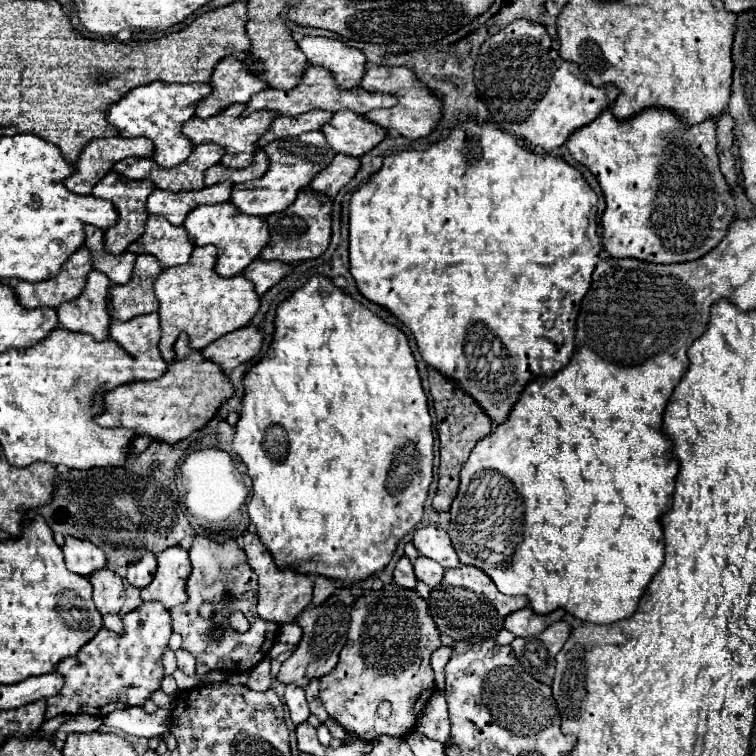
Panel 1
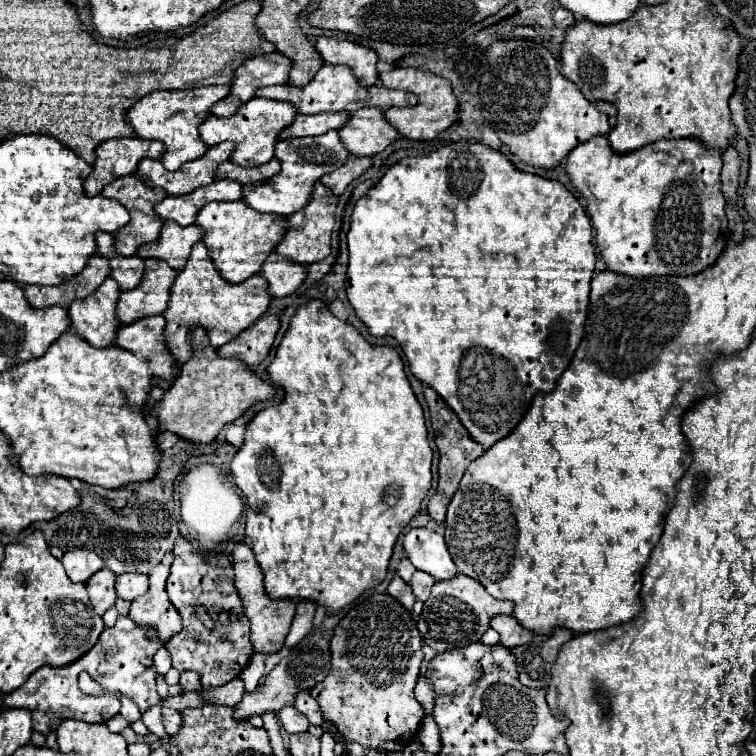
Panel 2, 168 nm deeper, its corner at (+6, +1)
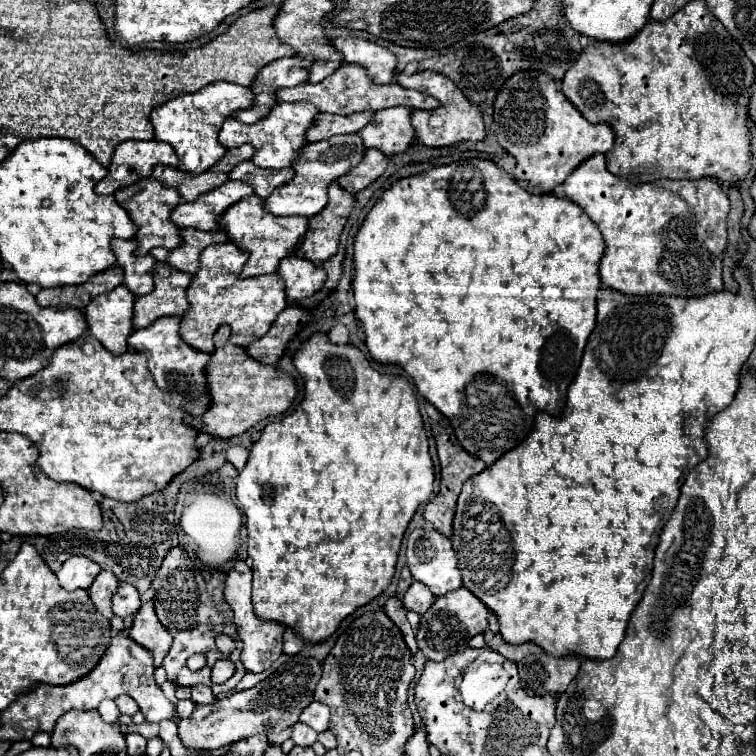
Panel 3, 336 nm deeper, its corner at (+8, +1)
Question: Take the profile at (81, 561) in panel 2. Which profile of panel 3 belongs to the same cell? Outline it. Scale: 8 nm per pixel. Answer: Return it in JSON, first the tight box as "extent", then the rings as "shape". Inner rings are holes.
{"extent":[56,555,102,591],"shape":[[[76,555],[76,557],[70,557],[62,565],[62,569],[56,573],[56,577],[64,589],[76,591],[76,589],[88,589],[100,571],[102,569],[98,563],[92,563],[90,559]]]}

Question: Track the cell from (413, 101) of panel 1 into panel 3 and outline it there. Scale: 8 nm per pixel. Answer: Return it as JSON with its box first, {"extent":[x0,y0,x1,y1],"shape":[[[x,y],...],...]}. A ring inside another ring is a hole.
{"extent":[398,71,486,147],"shape":[[[420,71],[416,75],[398,75],[398,83],[408,87],[408,89],[416,89],[422,91],[426,95],[436,97],[438,101],[442,101],[442,105],[434,111],[414,111],[412,113],[412,125],[416,131],[416,137],[426,145],[426,147],[452,147],[460,141],[482,141],[486,137],[484,131],[484,121],[482,121],[482,111],[478,105],[470,103],[468,97],[464,97],[464,93],[442,73],[436,71]]]}

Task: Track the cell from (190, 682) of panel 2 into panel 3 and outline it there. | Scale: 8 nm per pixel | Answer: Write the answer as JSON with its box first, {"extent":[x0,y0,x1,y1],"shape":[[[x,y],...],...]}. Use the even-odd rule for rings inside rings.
{"extent":[192,685,216,705],"shape":[[[204,685],[192,687],[192,699],[194,699],[194,703],[198,703],[198,705],[210,705],[210,703],[216,701],[214,693],[212,693],[208,687],[204,687]]]}

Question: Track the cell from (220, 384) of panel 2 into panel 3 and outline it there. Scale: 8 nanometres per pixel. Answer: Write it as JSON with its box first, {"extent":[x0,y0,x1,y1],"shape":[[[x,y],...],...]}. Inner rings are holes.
{"extent":[186,327,298,437],"shape":[[[220,327],[214,335],[216,351],[212,353],[212,359],[206,369],[208,385],[210,385],[210,393],[212,393],[212,405],[210,405],[208,413],[204,413],[198,419],[186,417],[186,423],[194,425],[202,433],[210,433],[216,437],[242,435],[256,423],[260,423],[272,415],[286,413],[298,395],[296,381],[290,373],[286,373],[274,365],[264,365],[264,363],[252,359],[244,347],[230,343],[228,337],[230,337],[230,327]]]}

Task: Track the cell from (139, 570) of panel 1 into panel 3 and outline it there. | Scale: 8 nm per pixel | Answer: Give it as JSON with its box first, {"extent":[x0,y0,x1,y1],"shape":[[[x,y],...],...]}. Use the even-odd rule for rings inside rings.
{"extent":[112,583,140,617],"shape":[[[122,583],[116,595],[112,597],[112,611],[118,617],[132,617],[140,609],[140,593],[132,585]]]}

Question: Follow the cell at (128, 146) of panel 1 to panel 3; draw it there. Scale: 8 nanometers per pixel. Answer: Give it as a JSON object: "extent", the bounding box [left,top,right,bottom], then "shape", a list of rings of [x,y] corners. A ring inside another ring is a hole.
{"extent":[96,141,178,195],"shape":[[[124,141],[116,147],[112,157],[110,175],[96,185],[98,193],[112,195],[140,179],[152,175],[156,165],[178,167],[178,157],[168,143],[162,141]]]}

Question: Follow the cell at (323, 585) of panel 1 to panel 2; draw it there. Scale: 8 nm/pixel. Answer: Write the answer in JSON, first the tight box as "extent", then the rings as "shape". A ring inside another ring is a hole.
{"extent":[284,601,316,647],"shape":[[[300,601],[296,605],[296,617],[292,621],[292,627],[284,639],[284,647],[294,647],[312,627],[312,619],[316,613],[316,603],[308,603],[308,601]]]}

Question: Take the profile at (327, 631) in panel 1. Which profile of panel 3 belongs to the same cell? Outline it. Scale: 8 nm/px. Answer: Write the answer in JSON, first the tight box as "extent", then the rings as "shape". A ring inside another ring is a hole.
{"extent":[178,655,322,751],"shape":[[[302,655],[288,657],[278,667],[278,671],[274,671],[256,687],[240,693],[230,693],[222,697],[222,701],[218,699],[214,705],[196,705],[192,715],[178,723],[178,735],[188,749],[212,751],[252,737],[256,733],[280,733],[284,729],[290,729],[298,721],[302,709],[312,703],[312,695],[320,675],[322,665],[316,659]]]}

